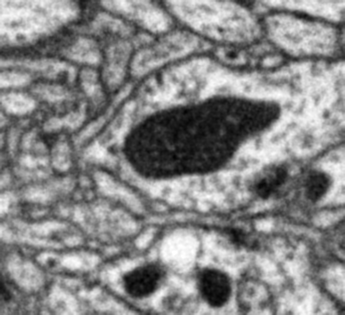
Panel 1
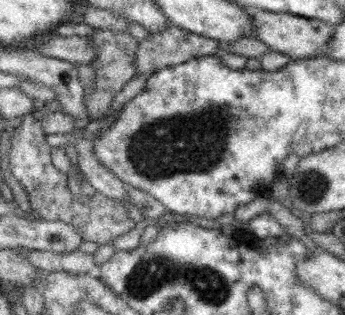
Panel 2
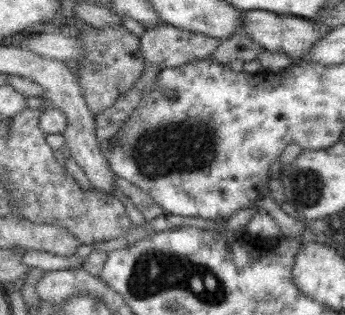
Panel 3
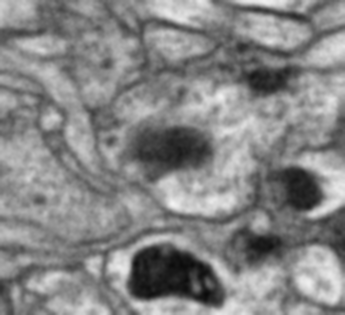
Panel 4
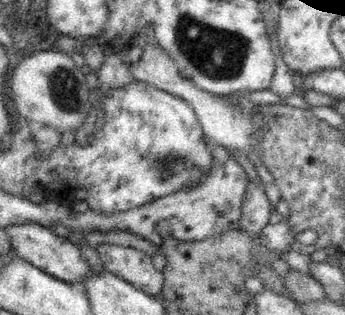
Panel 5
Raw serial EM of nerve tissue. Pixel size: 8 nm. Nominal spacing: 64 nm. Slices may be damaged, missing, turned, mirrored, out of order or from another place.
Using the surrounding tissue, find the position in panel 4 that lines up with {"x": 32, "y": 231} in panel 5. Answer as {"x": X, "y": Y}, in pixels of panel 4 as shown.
{"x": 283, "y": 43}

